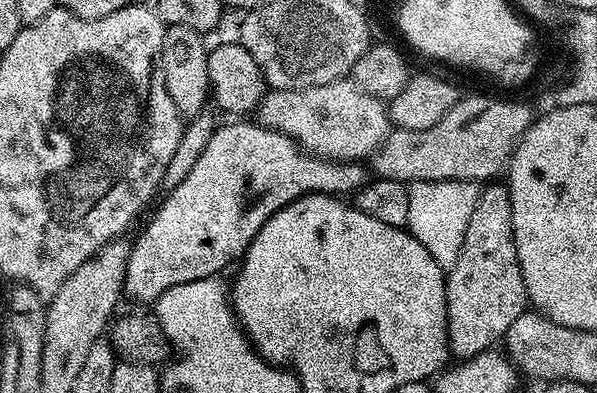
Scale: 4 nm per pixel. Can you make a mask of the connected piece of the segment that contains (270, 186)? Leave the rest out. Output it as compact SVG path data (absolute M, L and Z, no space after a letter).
M229 122L214 131L211 142L195 162L191 174L179 182L179 186L168 189L165 201L141 232L141 237L132 241L125 275L124 295L133 300L142 300L152 305L171 286L183 282L195 282L208 276L216 277L228 264L236 265L251 246L255 234L283 206L301 196L323 192L327 196L344 197L361 189L367 182L367 168L364 163L352 160L324 160L300 148L287 134L264 128L250 122Z

